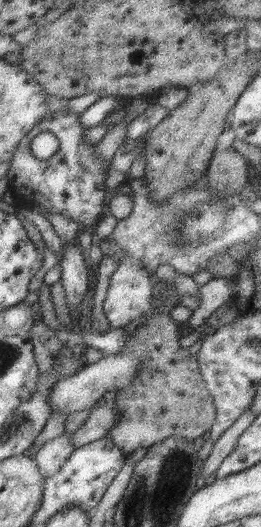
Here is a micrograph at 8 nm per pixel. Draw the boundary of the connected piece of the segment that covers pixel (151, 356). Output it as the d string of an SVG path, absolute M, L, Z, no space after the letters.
M158 290L154 291L154 297L156 309L143 315L142 323L131 335L130 342L117 354L131 356L139 362L139 369L131 381L116 392L112 403L122 415L105 435L126 456L137 447L148 448L169 435L193 441L213 425L216 415L213 400L199 371L197 356L182 349L178 342L178 323L169 314L175 305L169 304L167 295Z

